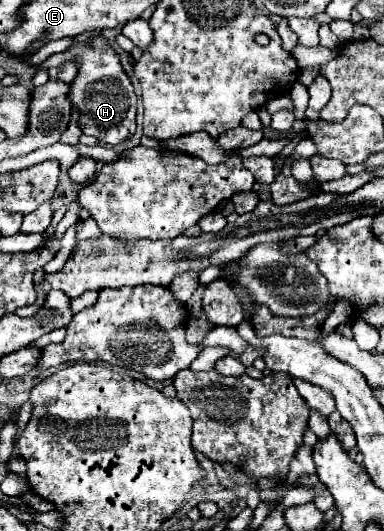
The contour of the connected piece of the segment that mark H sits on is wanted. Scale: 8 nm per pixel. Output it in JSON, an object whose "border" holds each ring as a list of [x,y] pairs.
{"border":[[[96,34],[88,40],[72,44],[62,54],[52,54],[38,69],[60,66],[65,62],[76,62],[78,74],[72,80],[72,104],[80,110],[80,130],[88,136],[96,136],[104,144],[118,144],[130,136],[130,128],[136,128],[136,94],[134,86],[120,64],[120,54],[110,46],[108,38]]]}

